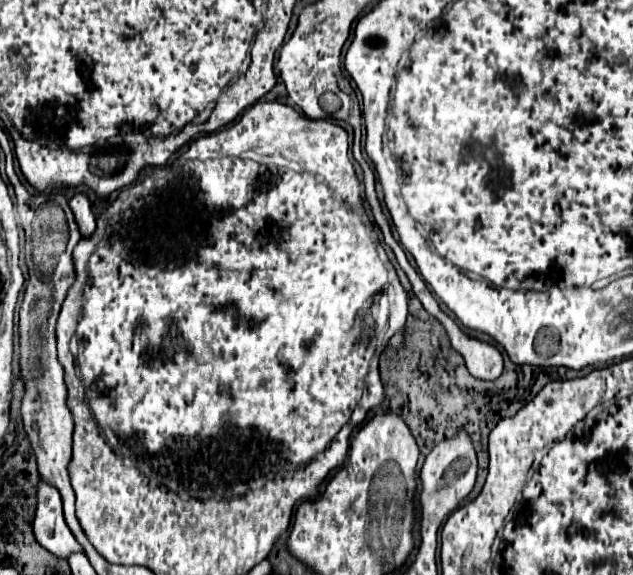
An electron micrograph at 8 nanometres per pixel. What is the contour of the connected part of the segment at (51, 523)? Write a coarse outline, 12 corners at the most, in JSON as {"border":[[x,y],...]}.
{"border":[[40,479],[34,535],[58,557],[82,551],[64,521],[62,497]]}

